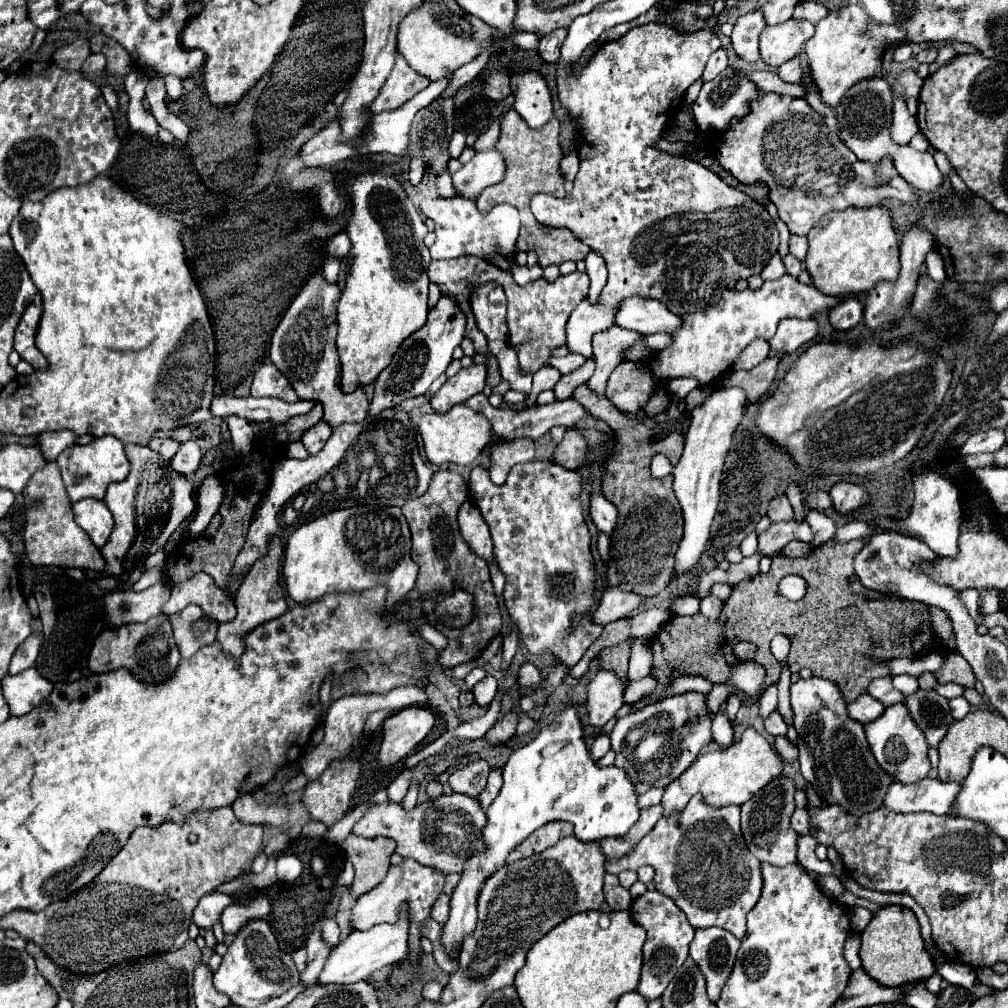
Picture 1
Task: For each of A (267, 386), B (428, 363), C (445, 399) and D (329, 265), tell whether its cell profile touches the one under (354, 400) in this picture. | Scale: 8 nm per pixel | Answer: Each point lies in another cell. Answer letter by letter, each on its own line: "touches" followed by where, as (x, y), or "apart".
A: touches (285, 378)
B: touches (367, 409)
C: apart
D: touches (325, 279)

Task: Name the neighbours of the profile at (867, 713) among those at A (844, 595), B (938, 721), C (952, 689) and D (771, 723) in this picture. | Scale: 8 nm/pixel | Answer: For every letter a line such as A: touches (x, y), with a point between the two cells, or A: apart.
A: touches (857, 697)
B: apart
C: apart
D: apart

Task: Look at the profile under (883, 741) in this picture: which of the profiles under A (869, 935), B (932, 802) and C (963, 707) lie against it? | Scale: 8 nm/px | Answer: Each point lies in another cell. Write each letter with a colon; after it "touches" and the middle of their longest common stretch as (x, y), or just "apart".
A: apart
B: touches (909, 783)
C: apart

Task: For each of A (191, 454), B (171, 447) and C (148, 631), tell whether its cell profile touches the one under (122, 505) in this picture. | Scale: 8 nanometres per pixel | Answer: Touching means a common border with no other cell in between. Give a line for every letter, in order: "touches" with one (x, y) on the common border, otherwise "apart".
A: touches (175, 469)
B: touches (157, 451)
C: apart

